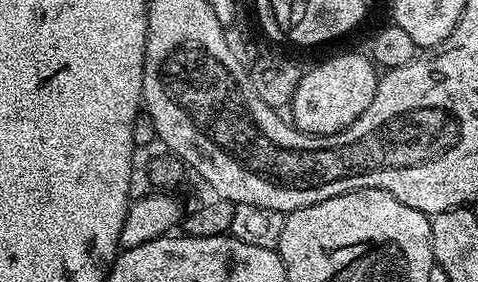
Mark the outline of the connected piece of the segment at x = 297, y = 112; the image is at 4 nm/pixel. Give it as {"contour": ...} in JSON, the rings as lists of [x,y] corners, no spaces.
{"contour":[[[346,52],[343,56],[334,56],[315,68],[306,68],[296,86],[296,94],[289,102],[294,127],[313,136],[331,136],[343,132],[356,118],[368,110],[372,98],[378,89],[379,69],[369,55],[358,52]]]}

